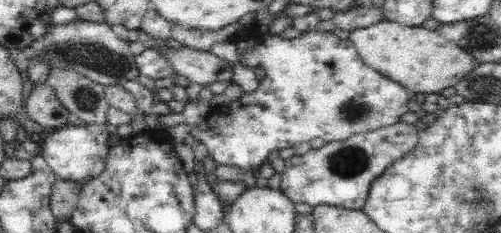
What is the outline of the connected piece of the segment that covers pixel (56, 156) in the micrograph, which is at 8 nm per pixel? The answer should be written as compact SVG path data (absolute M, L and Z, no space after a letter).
M69 124L47 135L41 154L59 179L81 184L99 161L99 145L85 125Z

